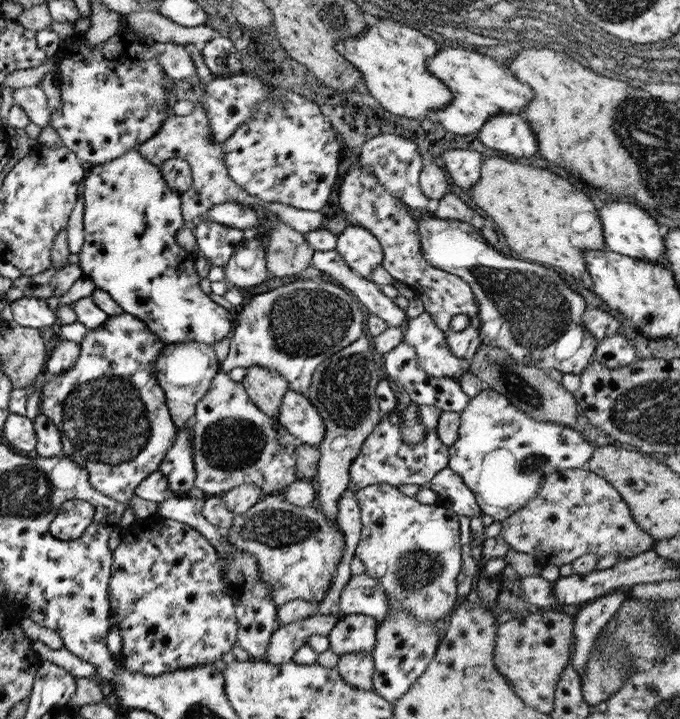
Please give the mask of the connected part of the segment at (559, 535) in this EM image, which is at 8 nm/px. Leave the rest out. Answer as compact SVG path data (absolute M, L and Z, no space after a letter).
M587 468L558 470L542 478L540 487L527 505L501 520L500 534L509 548L534 556L540 566L561 565L570 563L578 556L596 554L598 558L605 555L617 555L618 560L634 557L643 551L653 548L654 538L639 528L632 519L625 502L612 486Z

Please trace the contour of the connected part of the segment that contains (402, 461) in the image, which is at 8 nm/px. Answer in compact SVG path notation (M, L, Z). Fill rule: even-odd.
M433 405L417 406L416 417L423 426L423 440L410 445L400 439L397 412L392 411L386 416L382 416L375 429L363 441L357 456L352 460L352 465L348 470L347 490L354 493L371 484L380 483L392 487L401 486L401 484L417 484L419 487L426 485L432 476L447 467L448 463L448 448L440 443L436 436L436 425L440 412L441 410Z

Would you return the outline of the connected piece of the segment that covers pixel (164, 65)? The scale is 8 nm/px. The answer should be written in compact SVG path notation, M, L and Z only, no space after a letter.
M155 42L152 51L156 52L156 63L169 78L189 78L196 74L194 62L184 44Z

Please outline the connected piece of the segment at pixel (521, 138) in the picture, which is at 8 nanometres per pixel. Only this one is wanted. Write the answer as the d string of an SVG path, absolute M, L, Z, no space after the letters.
M519 113L491 115L478 130L483 146L499 150L508 158L529 158L538 150L536 136Z

